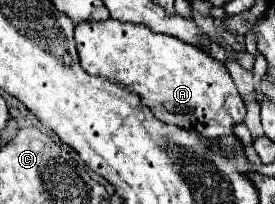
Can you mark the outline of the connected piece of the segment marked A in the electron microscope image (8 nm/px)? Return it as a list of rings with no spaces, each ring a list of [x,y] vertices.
[[[115,19],[77,25],[75,43],[81,67],[89,75],[101,75],[113,83],[121,83],[125,89],[139,95],[141,103],[163,123],[173,123],[209,139],[219,139],[233,135],[233,127],[245,121],[245,103],[229,71],[223,63],[193,45],[171,35],[153,33],[143,25]]]

